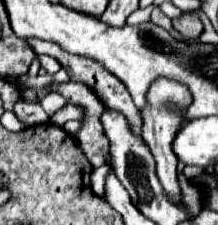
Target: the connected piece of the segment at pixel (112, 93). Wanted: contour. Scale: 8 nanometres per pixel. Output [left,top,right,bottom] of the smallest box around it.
[28,38,142,136]

